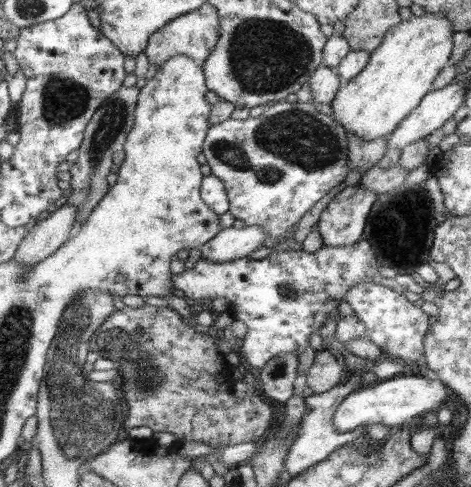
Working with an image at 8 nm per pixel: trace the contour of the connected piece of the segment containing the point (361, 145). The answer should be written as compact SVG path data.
M348 133L348 169L351 171L360 168L362 172L366 172L368 168L377 165L388 150L388 140L389 137L386 136L383 139L367 142L354 133Z

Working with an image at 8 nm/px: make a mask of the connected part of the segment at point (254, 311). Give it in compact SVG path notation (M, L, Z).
M361 238L359 242L350 246L323 245L315 252L288 248L283 251L276 251L259 260L242 257L226 262L214 262L200 257L192 268L185 269L181 274L172 274L172 281L174 281L175 288L184 292L186 300L190 302L198 299L211 301L218 296L226 298L232 316L235 319L242 320L244 324L243 333L245 337L236 349L240 356L250 364L250 369L255 372L267 366L268 360L275 358L278 354L288 352L302 354L302 350L308 346L310 334L321 328L328 316L340 318L340 314L336 310L336 302L342 300L342 296L346 295L350 286L363 284L363 282L373 282L373 284L386 286L399 294L408 291L421 294L425 290L420 284L414 282L411 275L396 275L392 278L382 276L380 270L378 270L378 265L380 265L380 262L376 260L376 254L372 252L372 247L367 240Z

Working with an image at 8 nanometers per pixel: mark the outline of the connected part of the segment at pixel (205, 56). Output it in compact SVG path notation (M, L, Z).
M204 4L200 9L172 20L164 31L159 31L151 36L145 51L148 56L148 61L150 64L156 64L156 66L159 67L162 63L166 63L170 60L172 56L186 54L196 63L202 65L210 59L211 53L214 52L215 45L218 44L220 40L220 28L221 24L218 10L212 4Z

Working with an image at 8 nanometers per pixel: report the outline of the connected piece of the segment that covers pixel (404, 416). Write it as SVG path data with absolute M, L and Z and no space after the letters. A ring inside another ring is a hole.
M396 374L388 380L377 380L348 394L334 413L334 426L338 432L356 433L369 424L384 424L391 429L411 424L427 412L436 412L447 400L447 386L440 378L432 380L417 374L404 376Z

